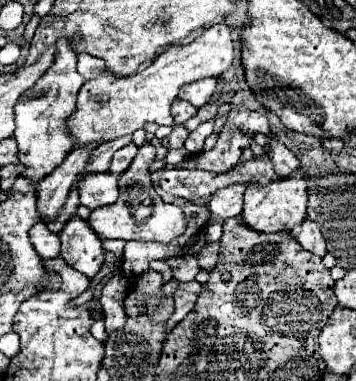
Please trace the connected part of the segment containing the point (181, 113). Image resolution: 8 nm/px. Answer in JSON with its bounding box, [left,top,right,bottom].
[171,100,197,124]

